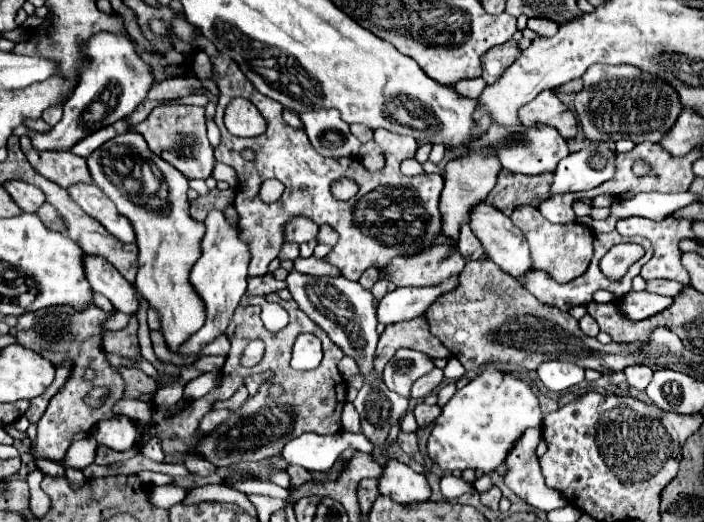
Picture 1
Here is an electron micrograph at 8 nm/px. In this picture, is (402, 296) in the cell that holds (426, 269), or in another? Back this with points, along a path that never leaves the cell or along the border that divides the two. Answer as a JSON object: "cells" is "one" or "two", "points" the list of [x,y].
{"cells":"two","points":[[397,287],[434,287],[438,284],[441,284],[442,282],[445,282],[448,278],[458,276]]}

